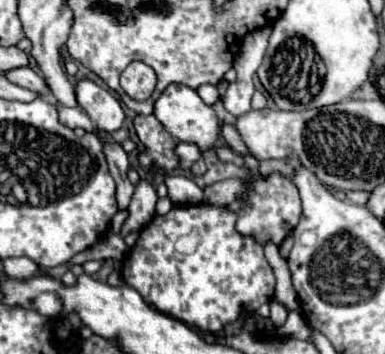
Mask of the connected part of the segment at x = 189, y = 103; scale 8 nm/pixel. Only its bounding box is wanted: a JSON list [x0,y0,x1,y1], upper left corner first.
[154,85,218,151]

